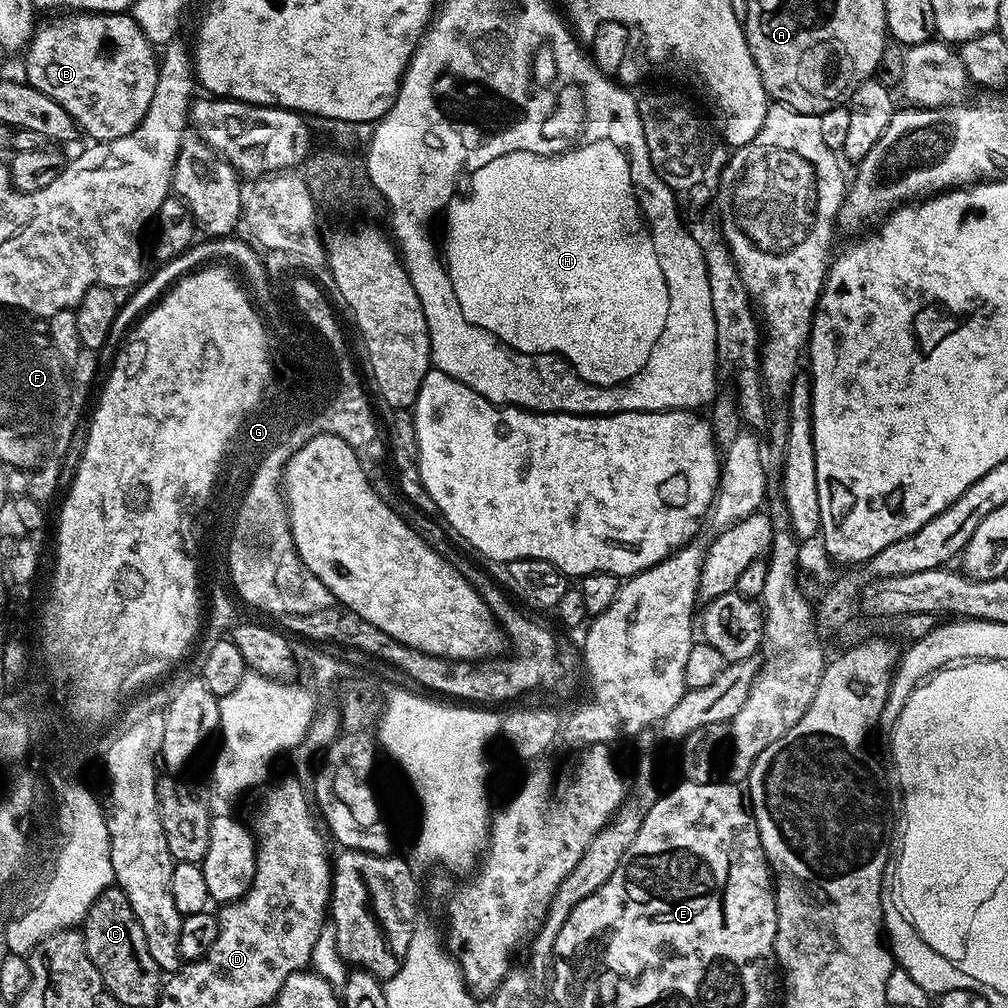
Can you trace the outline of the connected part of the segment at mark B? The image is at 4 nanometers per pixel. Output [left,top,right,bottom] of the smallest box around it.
[22,12,160,141]

